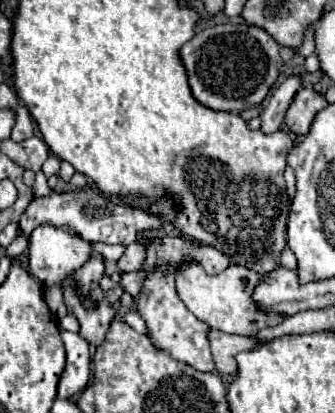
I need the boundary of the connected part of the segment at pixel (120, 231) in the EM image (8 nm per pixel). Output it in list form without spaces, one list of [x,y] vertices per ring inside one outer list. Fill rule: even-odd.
[[[77,189],[73,193],[51,193],[47,197],[35,197],[25,213],[19,219],[19,229],[21,235],[31,235],[35,227],[41,225],[53,225],[53,227],[69,227],[75,231],[83,241],[89,243],[107,243],[107,245],[131,245],[143,237],[143,233],[151,229],[161,229],[163,219],[159,215],[153,215],[141,207],[131,207],[131,205],[115,205],[107,201],[107,197],[93,193],[91,189]]]

